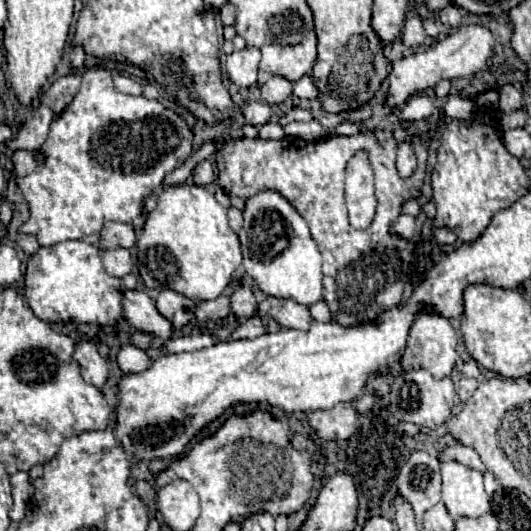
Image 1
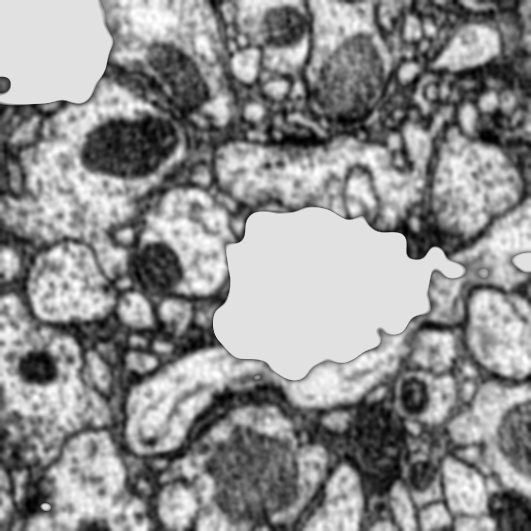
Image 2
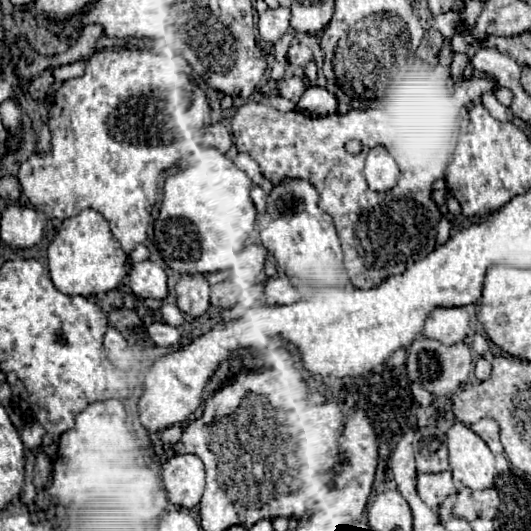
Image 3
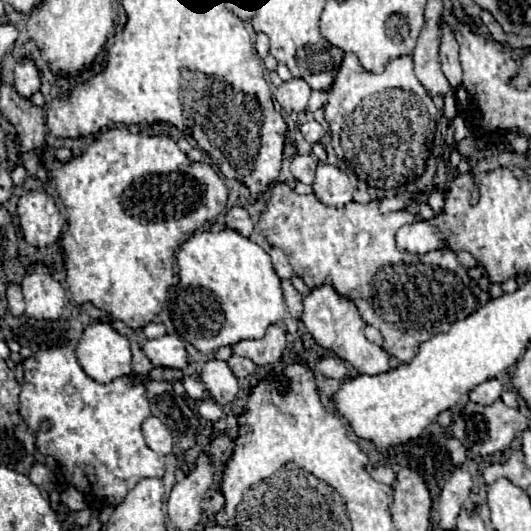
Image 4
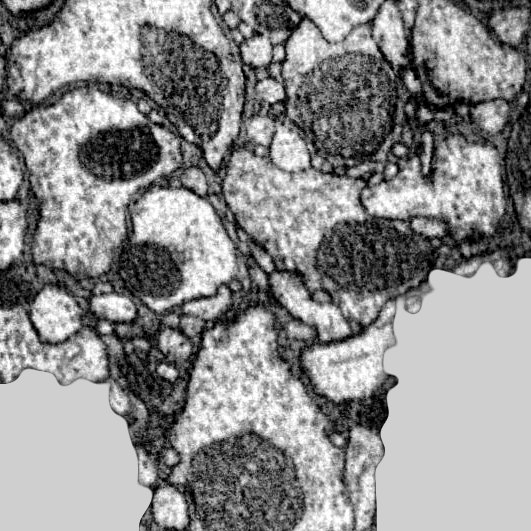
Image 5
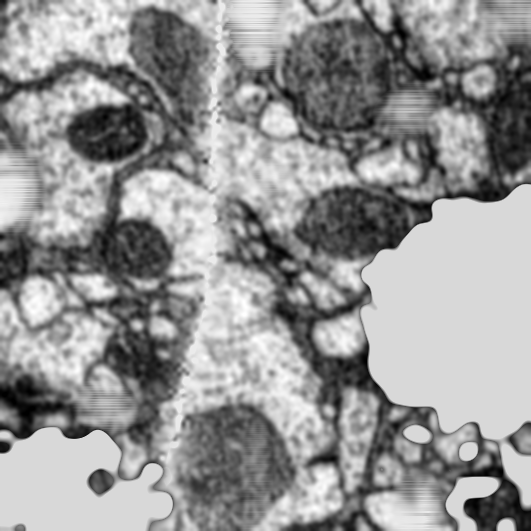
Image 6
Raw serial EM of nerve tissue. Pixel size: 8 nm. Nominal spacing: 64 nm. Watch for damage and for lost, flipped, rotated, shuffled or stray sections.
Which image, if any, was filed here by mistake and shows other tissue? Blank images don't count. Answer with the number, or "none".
none

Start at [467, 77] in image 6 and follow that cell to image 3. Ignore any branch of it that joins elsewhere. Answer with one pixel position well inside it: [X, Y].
[530, 77]

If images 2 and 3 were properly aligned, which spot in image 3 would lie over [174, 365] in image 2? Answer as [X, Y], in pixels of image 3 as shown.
[190, 338]

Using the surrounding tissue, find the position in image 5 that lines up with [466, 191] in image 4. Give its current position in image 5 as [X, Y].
[423, 154]

